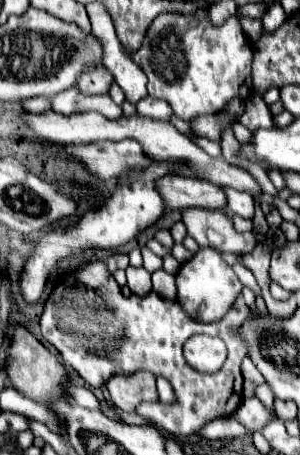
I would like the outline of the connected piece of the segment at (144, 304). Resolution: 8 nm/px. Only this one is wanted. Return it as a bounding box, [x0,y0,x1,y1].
[41,261,251,439]

